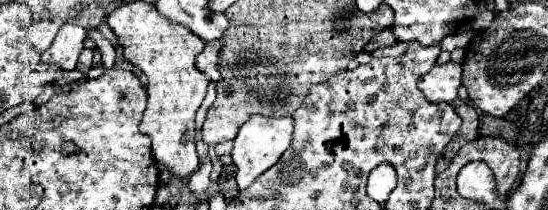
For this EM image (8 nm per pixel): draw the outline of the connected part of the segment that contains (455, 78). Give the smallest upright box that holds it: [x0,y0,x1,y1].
[419,61,461,103]

